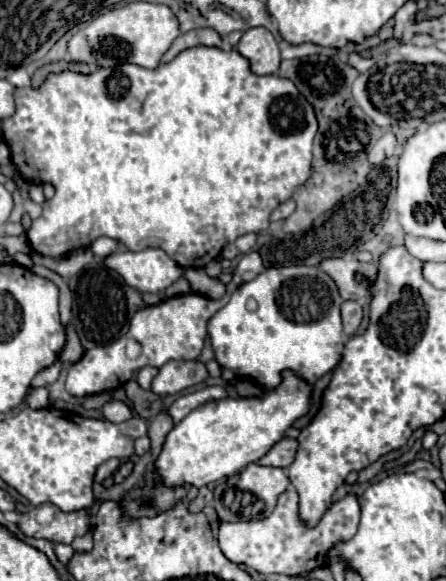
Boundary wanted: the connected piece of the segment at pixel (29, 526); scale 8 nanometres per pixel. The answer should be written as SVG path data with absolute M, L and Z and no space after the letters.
M80 509L72 513L58 511L50 525L40 525L36 523L34 517L30 517L30 513L26 513L22 515L20 529L28 537L44 537L52 543L72 543L74 537L86 535L90 531L90 513L88 509Z

